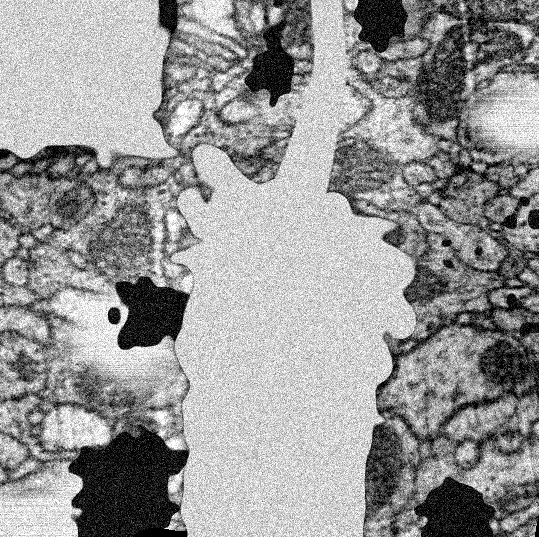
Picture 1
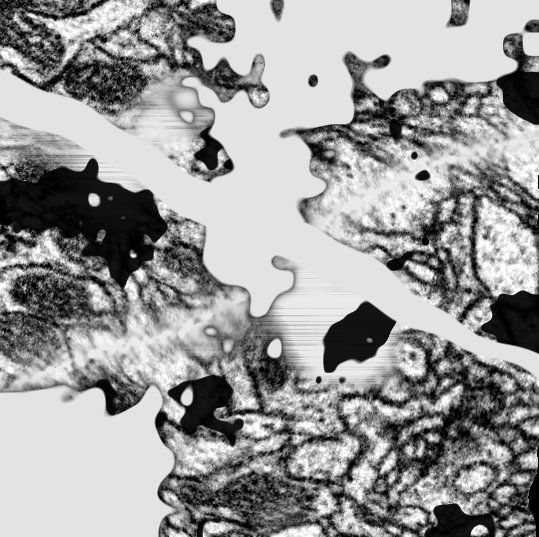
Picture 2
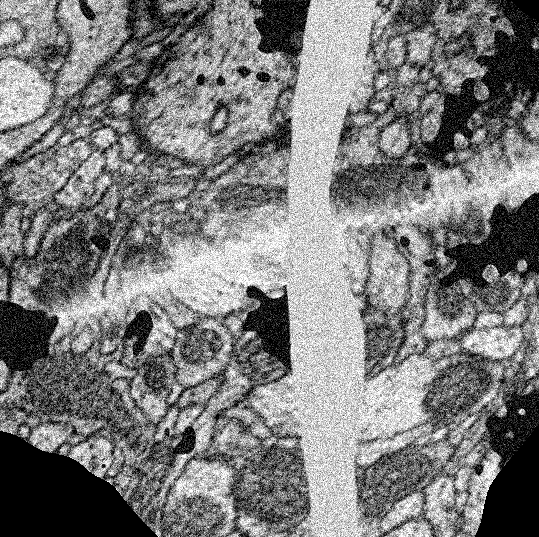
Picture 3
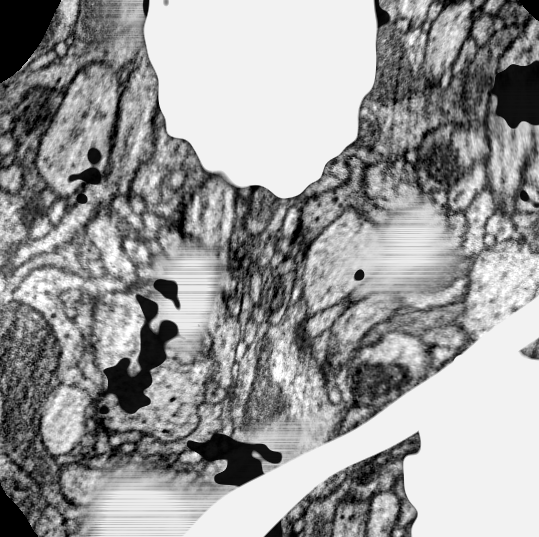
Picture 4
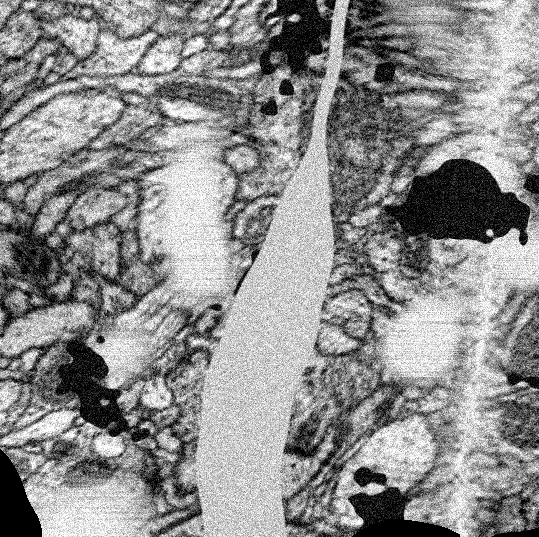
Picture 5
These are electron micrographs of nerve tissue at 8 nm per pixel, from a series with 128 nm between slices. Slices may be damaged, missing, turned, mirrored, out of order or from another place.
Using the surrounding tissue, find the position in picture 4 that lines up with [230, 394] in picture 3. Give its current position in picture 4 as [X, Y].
[479, 244]

